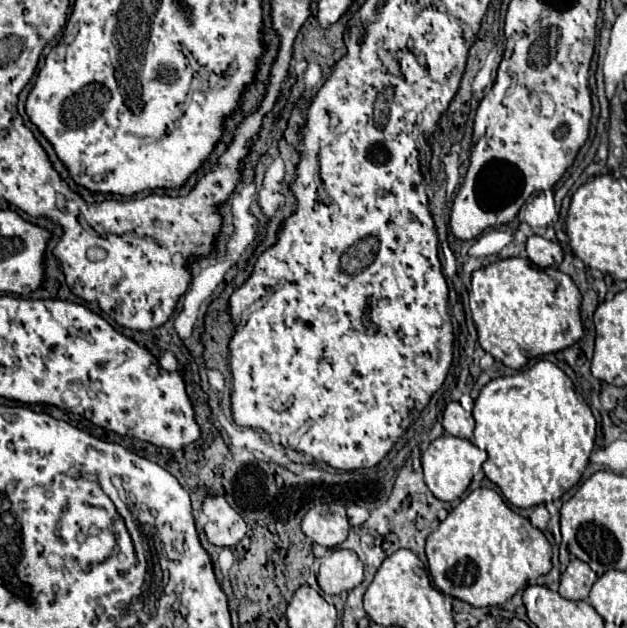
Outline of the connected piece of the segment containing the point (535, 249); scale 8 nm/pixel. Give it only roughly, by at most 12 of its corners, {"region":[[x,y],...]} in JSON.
{"region":[[543,236],[527,238],[529,260],[539,268],[559,266],[563,250]]}

